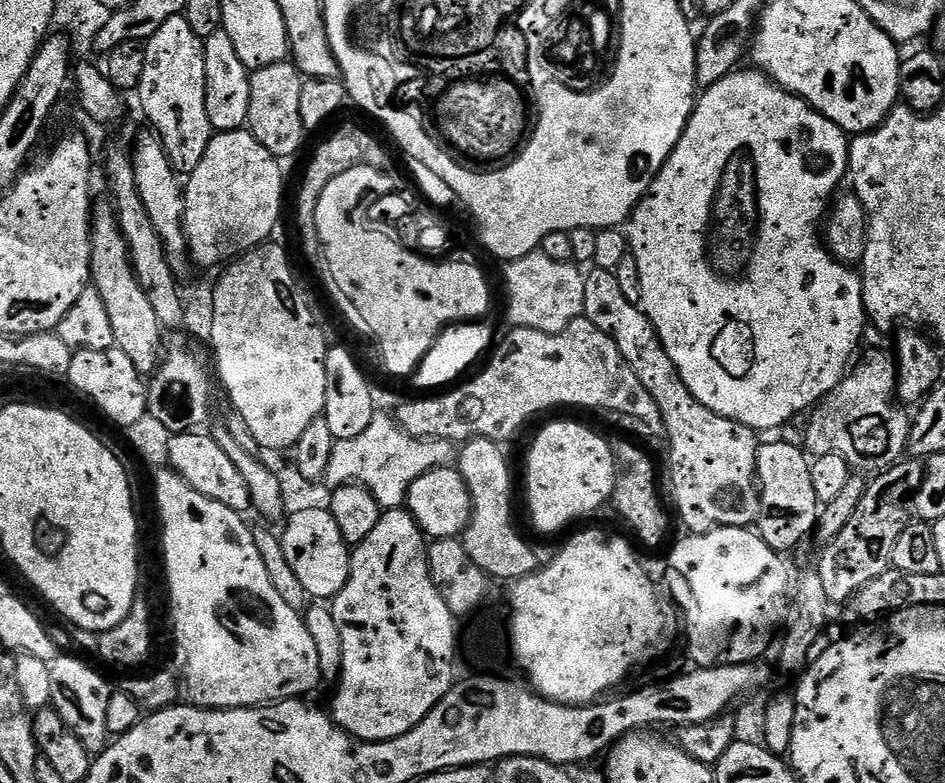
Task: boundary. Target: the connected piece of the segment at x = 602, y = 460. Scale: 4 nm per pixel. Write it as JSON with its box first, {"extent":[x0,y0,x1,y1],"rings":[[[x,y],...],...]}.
{"extent":[528,420,617,532],"rings":[[[556,420],[546,425],[528,452],[528,508],[532,511],[533,526],[540,532],[560,532],[567,524],[598,511],[611,501],[617,471],[611,443],[591,432],[586,425],[575,424],[572,420]]]}

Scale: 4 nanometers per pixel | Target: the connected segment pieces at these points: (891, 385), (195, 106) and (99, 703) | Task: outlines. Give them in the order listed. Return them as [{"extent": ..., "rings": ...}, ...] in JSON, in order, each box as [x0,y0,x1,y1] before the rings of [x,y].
[{"extent":[803,348,912,474],"rings":[[[868,348],[865,353],[859,357],[860,365],[858,360],[840,385],[811,409],[812,421],[804,432],[803,443],[813,457],[842,454],[853,469],[879,474],[905,455],[912,420],[898,399],[895,359],[883,348]]]},{"extent":[138,14,214,174],"rings":[[[183,14],[170,18],[152,33],[144,44],[146,67],[138,89],[140,108],[152,123],[151,131],[160,137],[160,145],[180,174],[191,174],[202,162],[206,146],[210,146],[214,129],[206,114],[206,58],[204,41],[186,22]]]},{"extent":[50,655,112,756],"rings":[[[61,655],[54,660],[50,674],[53,709],[67,725],[69,731],[79,738],[89,755],[96,756],[108,745],[107,709],[112,697],[112,686],[82,661]]]}]

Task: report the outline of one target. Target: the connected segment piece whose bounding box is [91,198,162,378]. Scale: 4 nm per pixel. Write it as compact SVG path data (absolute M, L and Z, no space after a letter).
M97 199L92 209L92 279L91 283L102 294L106 302L106 311L110 313L110 326L114 330L114 342L116 347L122 350L138 366L138 370L144 377L151 377L152 373L160 366L162 359L162 325L158 322L158 314L154 314L154 306L150 306L148 292L142 290L142 286L136 277L136 271L130 258L130 250L126 246L126 238L120 229L120 223L116 217L116 209L111 199Z

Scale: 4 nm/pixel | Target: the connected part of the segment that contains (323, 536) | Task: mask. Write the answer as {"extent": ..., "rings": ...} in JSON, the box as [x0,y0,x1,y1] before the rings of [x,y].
{"extent":[280,510,352,602],"rings":[[[307,510],[287,517],[284,532],[280,536],[282,550],[286,550],[286,562],[290,562],[298,582],[308,591],[309,597],[316,602],[331,601],[346,586],[350,578],[352,557],[350,546],[338,530],[338,522],[328,510]]]}

